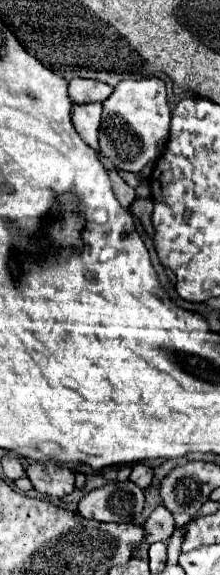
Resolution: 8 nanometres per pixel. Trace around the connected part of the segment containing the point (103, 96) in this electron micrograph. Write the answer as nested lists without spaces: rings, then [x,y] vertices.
[[[72,79],[70,87],[68,87],[70,99],[76,105],[84,105],[84,103],[102,103],[110,97],[112,87],[94,79]]]

